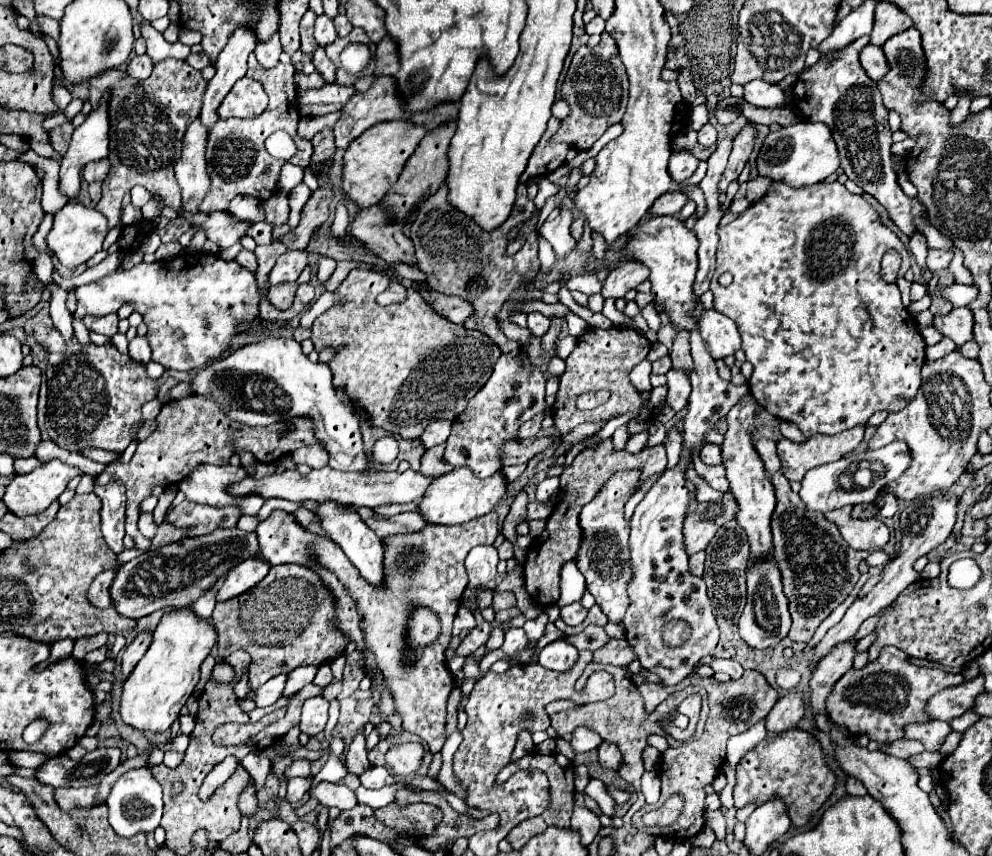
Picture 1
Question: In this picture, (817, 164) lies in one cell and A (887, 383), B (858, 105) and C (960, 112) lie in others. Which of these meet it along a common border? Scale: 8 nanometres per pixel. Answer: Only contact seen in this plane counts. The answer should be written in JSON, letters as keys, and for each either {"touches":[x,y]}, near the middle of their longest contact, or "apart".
{"A":{"touches":[794,187]},"B":{"touches":[831,135]},"C":"apart"}

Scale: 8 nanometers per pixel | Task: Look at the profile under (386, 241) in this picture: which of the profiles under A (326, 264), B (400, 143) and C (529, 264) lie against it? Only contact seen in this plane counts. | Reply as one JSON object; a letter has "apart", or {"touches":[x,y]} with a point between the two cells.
{"A":"apart","B":{"touches":[369,206]},"C":{"touches":[414,250]}}

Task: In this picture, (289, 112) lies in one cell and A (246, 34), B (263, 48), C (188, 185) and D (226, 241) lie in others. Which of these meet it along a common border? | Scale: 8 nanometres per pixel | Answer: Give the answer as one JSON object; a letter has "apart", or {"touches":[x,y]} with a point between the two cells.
{"A":{"touches":[247,63]},"B":{"touches":[262,65]},"C":{"touches":[206,170]},"D":{"touches":[220,210]}}

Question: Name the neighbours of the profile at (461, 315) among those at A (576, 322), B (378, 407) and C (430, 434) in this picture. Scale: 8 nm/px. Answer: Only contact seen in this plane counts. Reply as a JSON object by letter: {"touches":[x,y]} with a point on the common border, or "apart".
{"A":"apart","B":{"touches":[436,311]},"C":"apart"}

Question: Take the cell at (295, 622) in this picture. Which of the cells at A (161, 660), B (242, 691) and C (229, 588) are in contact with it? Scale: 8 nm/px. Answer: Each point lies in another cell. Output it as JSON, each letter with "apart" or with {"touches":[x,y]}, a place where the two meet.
{"A":{"touches":[216,632]},"B":{"touches":[248,681]},"C":{"touches":[247,590]}}

